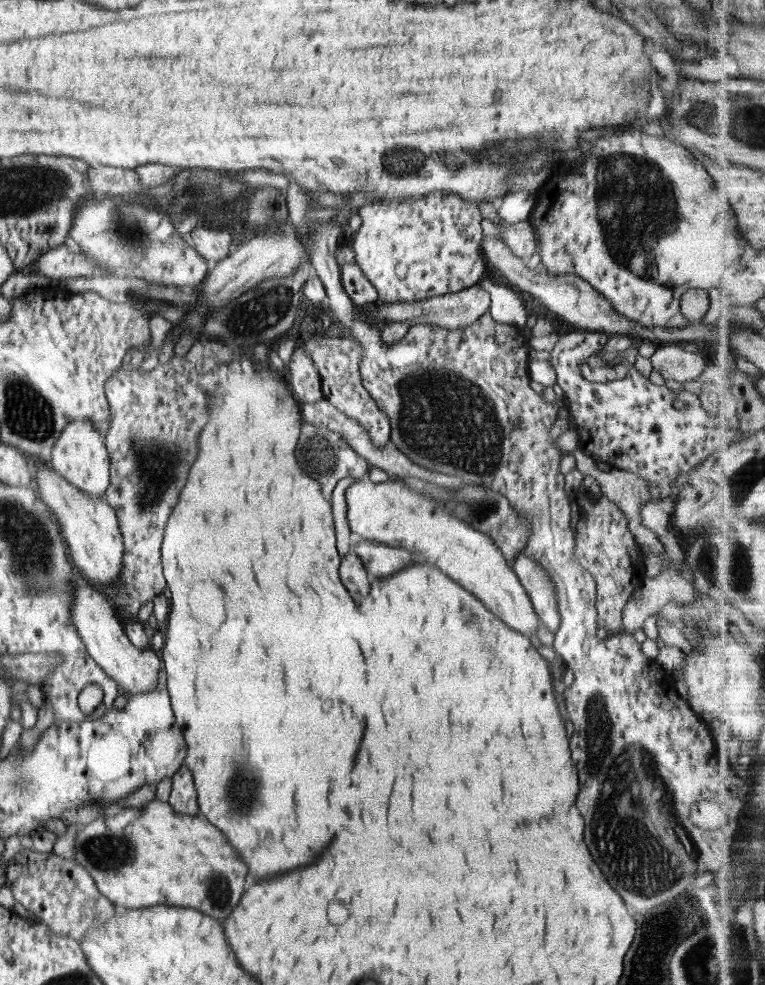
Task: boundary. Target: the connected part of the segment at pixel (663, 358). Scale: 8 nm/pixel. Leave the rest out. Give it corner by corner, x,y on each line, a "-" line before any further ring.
678,343
657,345
651,356
653,370
665,380
690,382
705,372
707,360
700,352
682,349

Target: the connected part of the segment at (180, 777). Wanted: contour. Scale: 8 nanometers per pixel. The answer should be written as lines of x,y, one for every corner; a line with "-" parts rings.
183,764
181,769
177,770
176,774
171,777
172,787
168,802
176,812
192,816
199,815
197,792
190,769

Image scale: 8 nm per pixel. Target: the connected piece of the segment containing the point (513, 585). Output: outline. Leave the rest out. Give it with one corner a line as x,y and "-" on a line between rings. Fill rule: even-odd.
394,478
379,483
363,479
356,480
345,490
345,501
347,506
346,518
354,538
368,539
382,545
404,548
422,556
426,562
436,565
444,574
477,596
484,603
484,606
502,622
527,637
536,634
536,630
540,628
540,617
537,616
525,588
504,558
500,548
487,534
452,516
452,513
444,508
442,502
423,497
409,489
402,479

